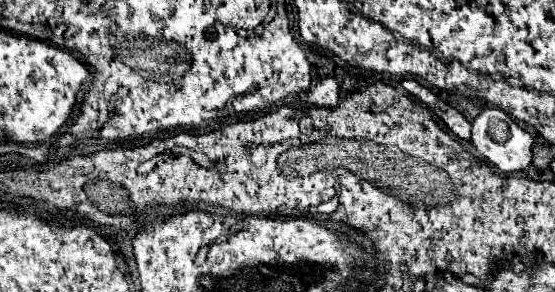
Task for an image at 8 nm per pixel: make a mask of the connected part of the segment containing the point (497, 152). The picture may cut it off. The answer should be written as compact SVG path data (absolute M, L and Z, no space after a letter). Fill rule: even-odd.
M485 108L479 116L475 116L475 120L471 122L471 144L479 154L483 154L505 174L525 170L531 164L533 138L499 108Z

